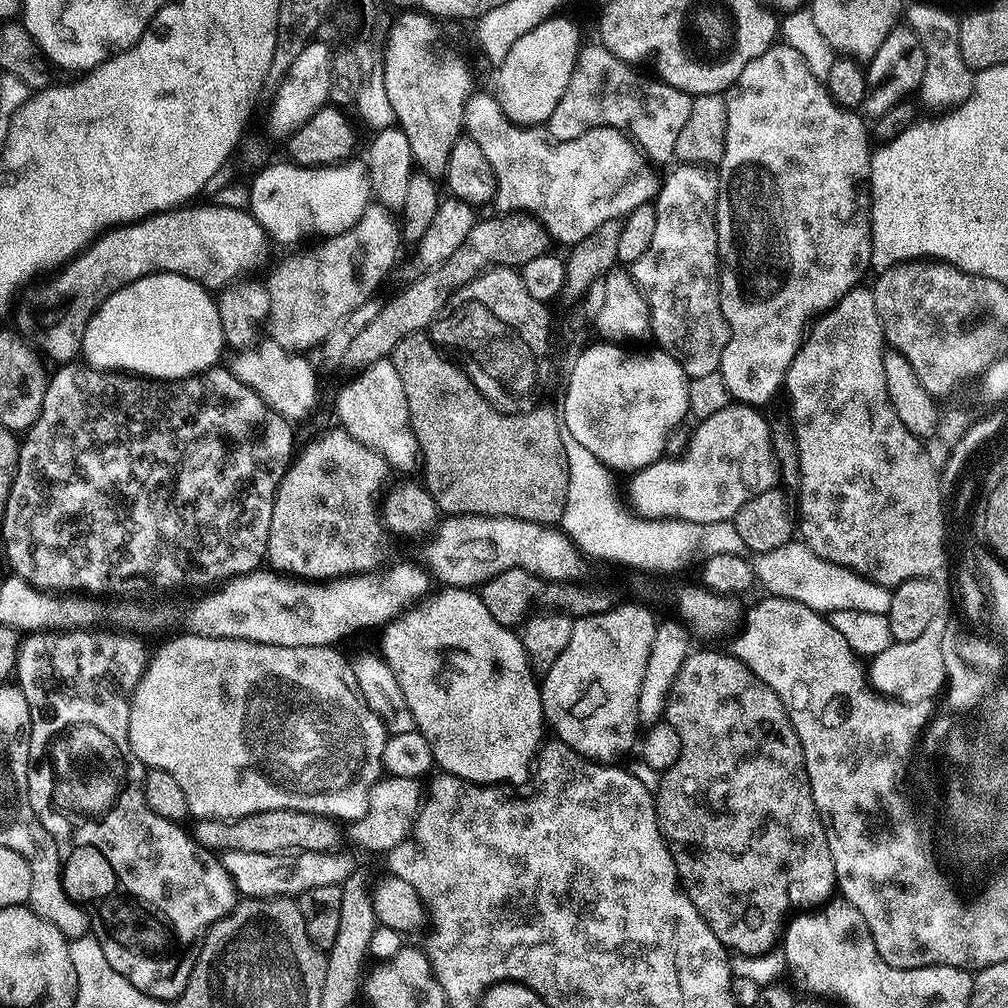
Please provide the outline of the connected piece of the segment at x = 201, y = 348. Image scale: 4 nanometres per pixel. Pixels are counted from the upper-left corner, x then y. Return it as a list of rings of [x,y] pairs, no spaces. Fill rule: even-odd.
[[[169,272],[143,276],[107,296],[92,313],[84,327],[84,337],[78,341],[78,348],[84,351],[83,359],[93,368],[125,371],[148,376],[151,380],[181,380],[217,367],[221,363],[220,350],[225,349],[225,346],[222,322],[218,318],[213,293],[190,278]]]

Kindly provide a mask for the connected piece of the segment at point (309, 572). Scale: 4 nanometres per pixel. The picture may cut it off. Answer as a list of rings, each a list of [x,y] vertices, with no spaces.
[[[335,431],[318,437],[301,452],[299,449],[278,486],[270,518],[267,563],[281,574],[309,582],[371,572],[381,567],[380,559],[384,556],[386,529],[378,501],[385,487],[384,479],[390,475],[388,463],[377,452],[370,450],[370,446],[362,446],[362,442],[358,442],[358,438],[350,433]]]

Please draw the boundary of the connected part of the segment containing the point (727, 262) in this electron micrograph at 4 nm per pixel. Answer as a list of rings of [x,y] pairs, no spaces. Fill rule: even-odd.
[[[783,42],[773,44],[771,48],[766,50],[766,54],[758,54],[758,58],[746,62],[746,66],[742,69],[742,74],[738,74],[738,78],[726,93],[726,150],[722,154],[722,158],[718,165],[720,189],[718,190],[718,198],[716,199],[716,233],[718,234],[718,250],[720,251],[720,305],[722,306],[722,314],[728,323],[728,341],[726,342],[726,350],[722,350],[722,362],[720,363],[719,373],[722,376],[722,382],[725,383],[725,388],[728,391],[729,397],[737,404],[764,406],[771,401],[768,399],[770,399],[779,388],[781,391],[788,374],[788,367],[794,362],[796,352],[804,342],[806,329],[817,317],[834,307],[848,291],[857,287],[857,285],[863,281],[860,279],[863,278],[864,271],[869,271],[869,269],[872,268],[872,205],[870,203],[870,177],[872,174],[872,157],[874,152],[873,149],[868,149],[868,144],[870,145],[870,128],[867,123],[865,125],[864,123],[866,123],[865,117],[861,115],[859,111],[838,107],[836,103],[832,101],[832,96],[828,92],[825,81],[821,79],[821,77],[815,76],[810,70],[810,66],[806,66],[806,58],[802,58],[802,54],[798,54],[798,50],[794,50],[790,45]]]

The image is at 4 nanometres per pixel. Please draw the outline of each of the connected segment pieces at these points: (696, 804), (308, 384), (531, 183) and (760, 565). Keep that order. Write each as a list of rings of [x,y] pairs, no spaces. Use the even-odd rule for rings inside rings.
[[[689,651],[686,662],[682,662],[682,670],[678,670],[678,676],[674,678],[674,684],[668,694],[668,705],[664,707],[663,719],[670,726],[674,726],[674,731],[678,733],[682,742],[682,754],[678,754],[678,762],[674,762],[674,766],[670,766],[670,770],[661,775],[660,786],[654,792],[656,817],[660,823],[660,832],[674,858],[680,887],[690,898],[690,902],[694,902],[706,926],[714,930],[718,942],[722,942],[725,948],[740,956],[765,956],[777,947],[790,914],[797,910],[819,909],[833,899],[837,891],[834,858],[826,842],[826,830],[814,806],[814,794],[810,790],[810,778],[806,774],[802,742],[778,694],[774,694],[774,690],[770,690],[770,686],[766,686],[762,678],[755,676],[735,654],[728,653],[727,656],[724,652]]]
[[[260,338],[251,346],[239,349],[235,353],[230,370],[266,406],[270,406],[280,416],[289,422],[297,422],[303,416],[308,416],[316,408],[316,374],[317,369],[304,361],[305,357],[300,354],[287,352],[278,342],[271,338]]]
[[[473,91],[464,103],[464,132],[471,140],[478,142],[478,146],[482,146],[486,158],[490,158],[490,166],[494,170],[494,178],[496,179],[496,199],[495,207],[501,213],[511,214],[513,212],[523,212],[525,214],[535,214],[536,218],[548,229],[549,235],[556,241],[561,240],[565,246],[571,246],[582,242],[590,234],[594,234],[594,230],[598,230],[598,226],[602,226],[602,222],[610,222],[611,220],[620,220],[633,212],[638,206],[655,201],[656,193],[660,190],[662,183],[661,177],[656,177],[657,169],[646,159],[643,151],[638,147],[635,140],[631,136],[623,133],[618,128],[591,128],[586,130],[586,134],[582,134],[573,140],[558,140],[553,142],[551,139],[539,136],[537,129],[532,126],[521,126],[515,124],[510,118],[506,118],[506,114],[502,110],[502,106],[497,102],[495,95],[491,91],[480,92]]]
[[[789,542],[778,546],[778,550],[755,553],[750,563],[755,583],[759,587],[761,584],[767,595],[802,602],[802,606],[810,606],[815,612],[831,614],[838,610],[862,610],[866,614],[887,616],[890,610],[892,589],[865,580],[857,572],[831,564],[826,558],[818,558],[818,554],[803,542]]]

